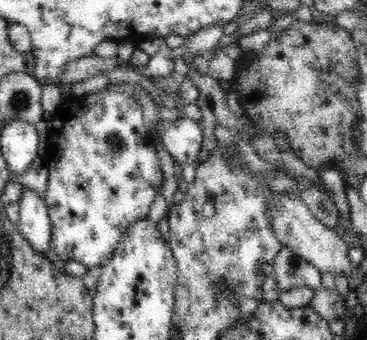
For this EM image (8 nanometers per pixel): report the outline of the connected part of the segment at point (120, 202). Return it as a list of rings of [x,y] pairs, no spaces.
[[[106,92],[106,94],[96,94],[96,96],[90,96],[86,98],[86,104],[84,106],[68,106],[66,108],[66,116],[64,116],[64,124],[56,130],[55,134],[49,136],[48,145],[45,147],[45,153],[43,160],[45,166],[48,167],[48,181],[46,186],[45,196],[43,197],[46,206],[48,207],[48,214],[51,226],[50,237],[50,252],[56,254],[58,258],[61,258],[66,263],[70,260],[76,260],[80,262],[88,269],[92,269],[98,266],[100,263],[104,263],[105,259],[112,254],[113,248],[116,247],[121,235],[124,234],[125,228],[130,223],[136,222],[137,219],[147,218],[148,211],[150,210],[150,204],[154,202],[156,194],[160,192],[162,188],[162,181],[164,180],[164,173],[162,173],[162,164],[160,163],[160,156],[154,147],[154,137],[146,130],[144,122],[142,122],[142,106],[138,104],[138,100],[134,100],[132,96],[128,94],[122,94],[122,92]]]

